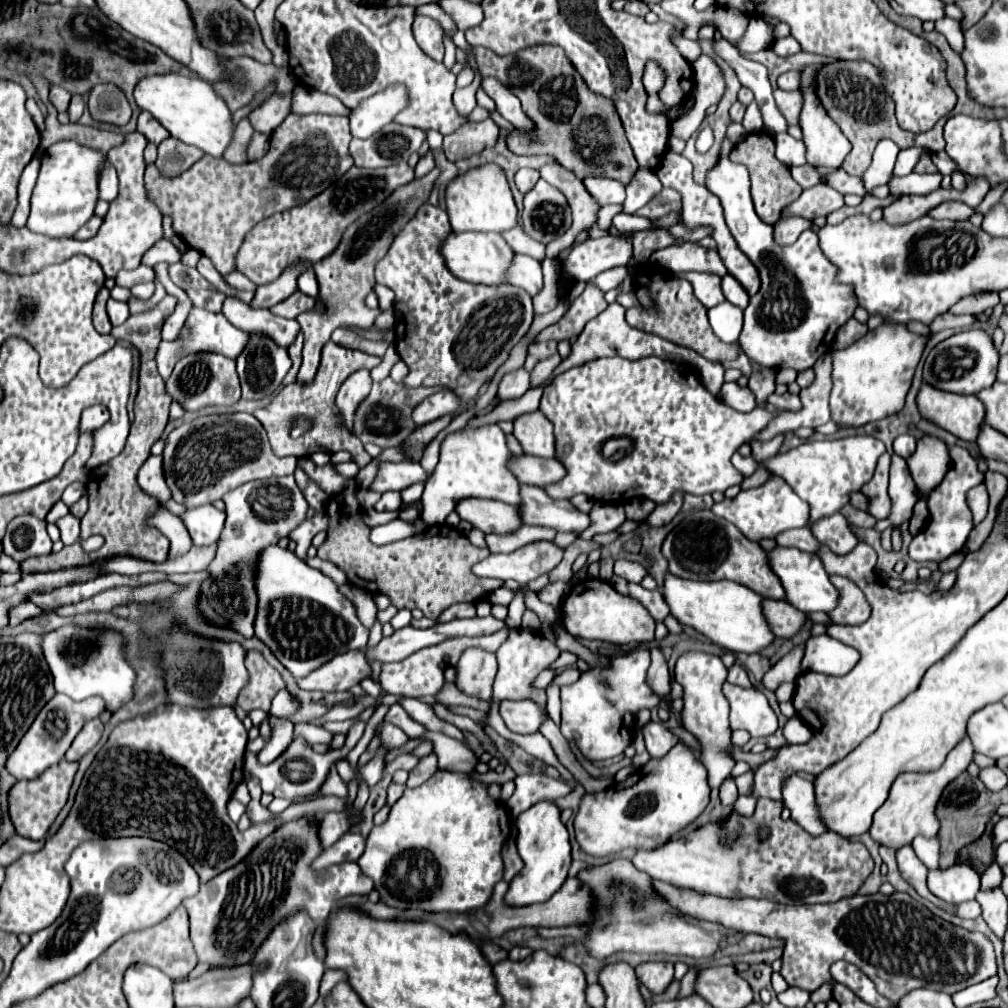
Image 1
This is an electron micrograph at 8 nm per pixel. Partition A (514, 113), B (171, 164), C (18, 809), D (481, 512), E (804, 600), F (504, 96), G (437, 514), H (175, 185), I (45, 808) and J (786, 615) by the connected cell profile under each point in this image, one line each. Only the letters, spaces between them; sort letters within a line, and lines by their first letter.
A F
B
C I
D
E
G
H
J

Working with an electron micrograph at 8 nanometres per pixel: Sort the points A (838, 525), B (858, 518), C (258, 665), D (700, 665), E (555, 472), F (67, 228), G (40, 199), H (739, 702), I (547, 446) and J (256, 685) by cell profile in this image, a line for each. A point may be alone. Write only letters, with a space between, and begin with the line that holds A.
A
B
C J
D
E
F G
H
I

